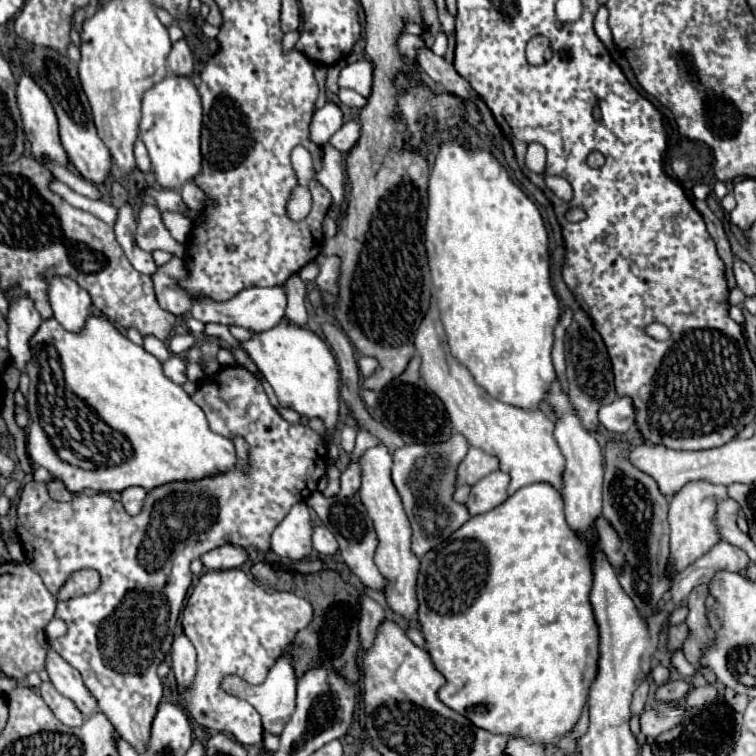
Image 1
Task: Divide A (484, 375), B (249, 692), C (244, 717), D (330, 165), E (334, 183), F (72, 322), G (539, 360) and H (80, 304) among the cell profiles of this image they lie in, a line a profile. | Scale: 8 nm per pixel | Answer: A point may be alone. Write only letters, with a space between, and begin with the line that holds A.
A G
B
C
D E
F H

